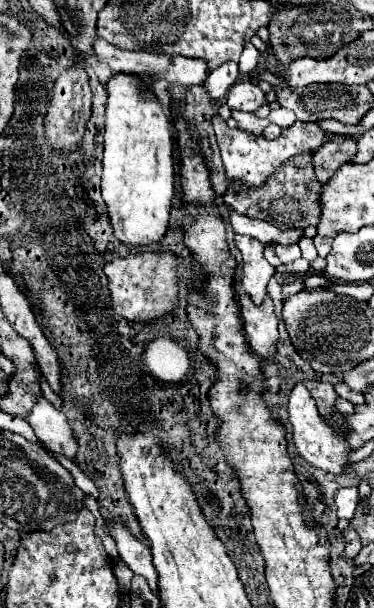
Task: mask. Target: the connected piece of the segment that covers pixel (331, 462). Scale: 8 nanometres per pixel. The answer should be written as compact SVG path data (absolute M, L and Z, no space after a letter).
M296 383L296 387L290 391L288 415L294 429L294 445L298 453L314 467L320 467L330 473L342 473L350 451L348 447L344 447L344 443L340 443L340 439L336 439L336 435L332 435L332 431L328 431L328 427L324 427L324 419L320 417L316 403L312 403L312 395L302 383Z

